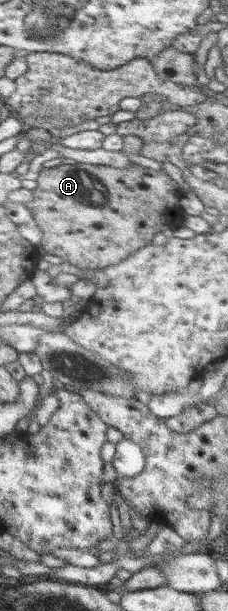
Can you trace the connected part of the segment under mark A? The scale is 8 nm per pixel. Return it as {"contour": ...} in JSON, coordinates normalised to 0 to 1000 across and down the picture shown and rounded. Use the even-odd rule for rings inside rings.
{"contour":[[[289,265],[254,273],[184,277],[158,298],[162,306],[140,311],[136,326],[105,336],[127,342],[162,373],[180,376],[171,403],[197,414],[250,417],[272,427],[329,439],[417,442],[504,434],[539,426],[539,421],[557,421],[575,411],[645,401],[680,385],[680,378],[794,370],[803,347],[776,329],[803,316],[776,300],[750,296],[715,278],[662,280],[596,268],[561,277],[500,277],[452,270]]]}

